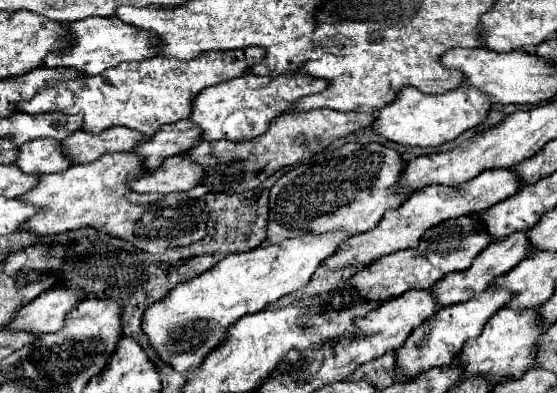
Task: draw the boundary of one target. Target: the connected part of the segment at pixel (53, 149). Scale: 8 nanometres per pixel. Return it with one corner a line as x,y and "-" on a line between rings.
32,139
18,147
16,153
16,167
30,175
44,175
44,173
58,173
72,165
68,157
64,157
60,149
60,141
48,139

